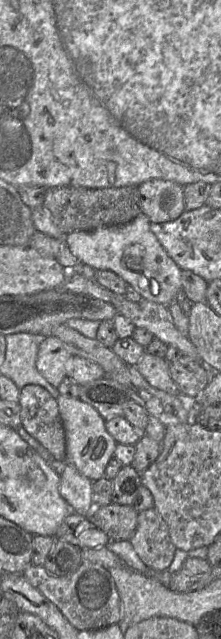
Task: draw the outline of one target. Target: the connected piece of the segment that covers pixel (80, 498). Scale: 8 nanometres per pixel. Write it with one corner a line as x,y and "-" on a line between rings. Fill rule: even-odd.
68,463
60,478
60,495
62,498
71,506
73,512
89,516
94,508
92,500
93,481

